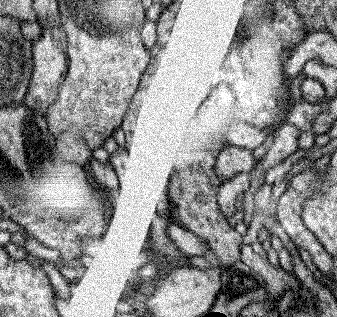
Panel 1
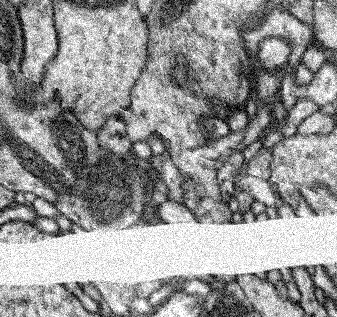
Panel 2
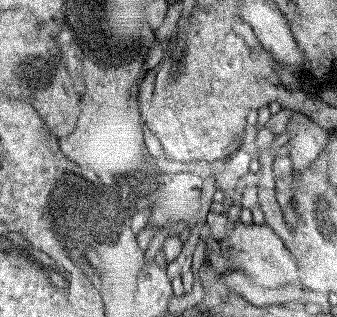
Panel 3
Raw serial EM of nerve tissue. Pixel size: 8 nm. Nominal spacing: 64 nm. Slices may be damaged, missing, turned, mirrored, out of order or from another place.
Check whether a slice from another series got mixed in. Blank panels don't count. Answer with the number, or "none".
none

